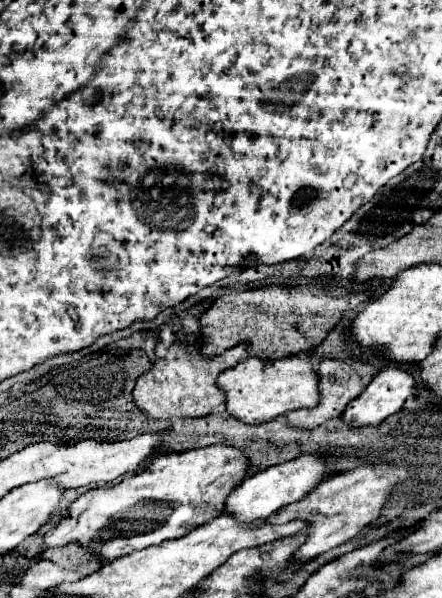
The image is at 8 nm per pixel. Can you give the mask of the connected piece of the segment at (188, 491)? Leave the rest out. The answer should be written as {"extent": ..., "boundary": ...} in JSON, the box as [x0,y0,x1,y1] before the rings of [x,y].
{"extent":[45,443,251,561],"boundary":[[[217,443],[183,453],[157,455],[143,471],[125,477],[113,487],[97,487],[83,493],[69,505],[67,517],[45,535],[47,547],[63,547],[79,541],[93,547],[103,561],[111,561],[131,549],[159,545],[167,539],[179,539],[195,527],[219,517],[233,489],[251,473],[249,459],[229,443]]]}

